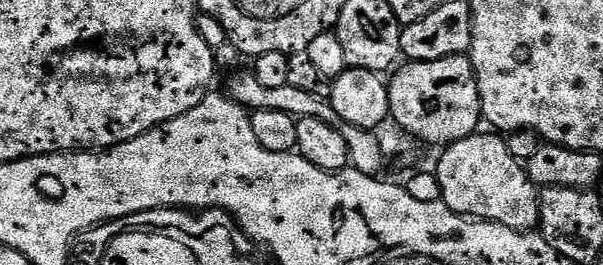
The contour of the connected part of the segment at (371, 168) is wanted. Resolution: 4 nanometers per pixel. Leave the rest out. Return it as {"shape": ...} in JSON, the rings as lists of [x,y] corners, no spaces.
{"shape":[[[251,71],[235,74],[229,81],[227,93],[233,101],[239,102],[241,106],[250,111],[273,110],[285,113],[296,119],[303,117],[319,118],[323,123],[329,123],[339,135],[343,135],[345,138],[352,168],[357,169],[361,174],[365,174],[368,177],[377,177],[382,174],[380,172],[385,165],[385,160],[387,160],[387,154],[380,136],[374,130],[354,127],[351,123],[347,123],[345,119],[341,119],[336,114],[333,105],[326,98],[310,95],[307,91],[302,91],[290,85],[277,88],[264,87],[263,83],[260,83],[259,79]]]}

